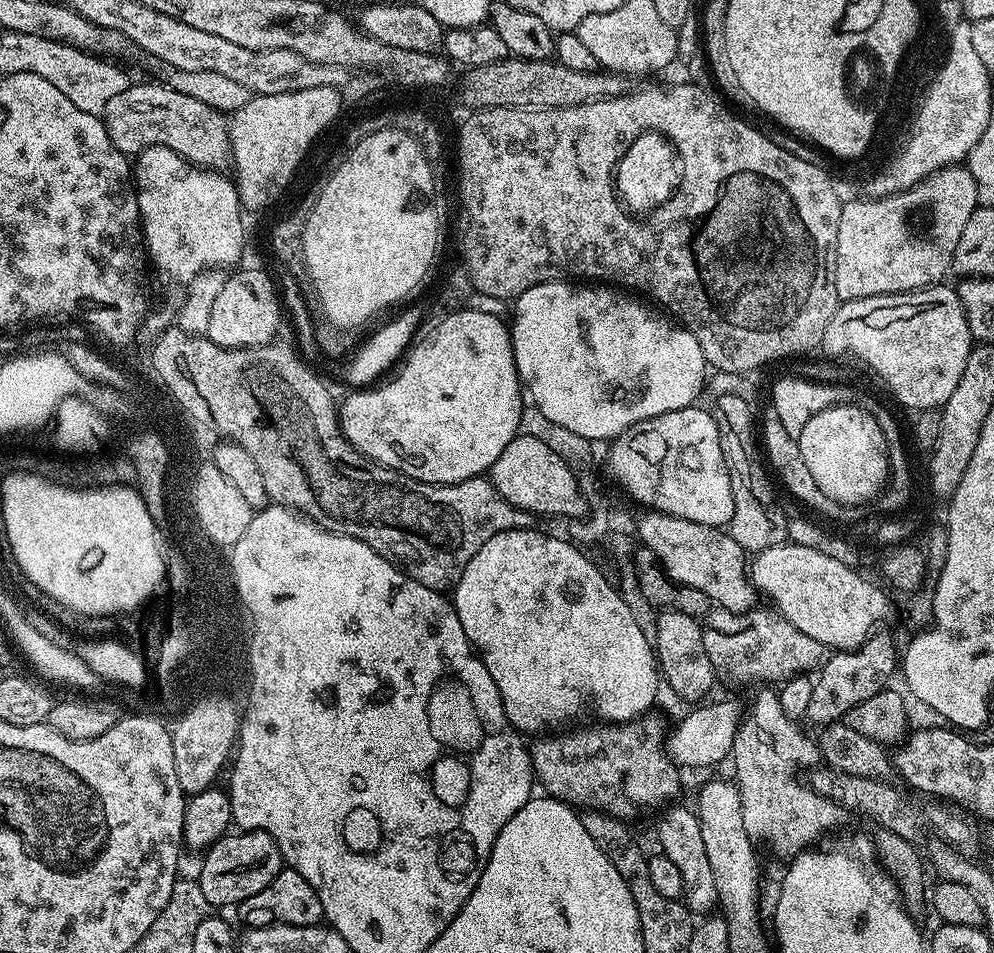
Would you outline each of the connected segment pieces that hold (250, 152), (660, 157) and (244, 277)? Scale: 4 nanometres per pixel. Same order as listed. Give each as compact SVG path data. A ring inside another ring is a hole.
M310 86L310 90L294 90L286 94L269 96L253 95L237 112L231 113L228 137L232 143L231 171L236 171L234 183L241 204L264 205L268 191L272 196L280 192L280 184L292 176L297 168L296 160L303 163L300 152L308 148L308 140L321 139L332 125L328 120L339 121L338 88L330 86Z
M644 132L627 148L616 165L614 190L620 202L634 214L651 212L660 207L676 191L679 163L674 147L658 132Z
M244 267L236 270L241 272L233 271L233 276L221 283L210 309L210 326L206 333L207 339L218 346L233 350L262 348L273 343L280 328L280 314L282 316L282 300L274 280L272 282L260 268Z

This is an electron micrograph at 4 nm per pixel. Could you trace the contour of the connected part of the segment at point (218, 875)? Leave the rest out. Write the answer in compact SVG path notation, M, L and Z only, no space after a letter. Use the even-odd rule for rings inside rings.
M236 830L225 834L214 841L203 856L198 883L202 894L206 894L209 906L238 906L246 898L254 898L254 894L258 894L258 890L266 890L266 886L274 882L280 869L285 867L282 854L278 850L278 842L274 842L270 834L259 830Z

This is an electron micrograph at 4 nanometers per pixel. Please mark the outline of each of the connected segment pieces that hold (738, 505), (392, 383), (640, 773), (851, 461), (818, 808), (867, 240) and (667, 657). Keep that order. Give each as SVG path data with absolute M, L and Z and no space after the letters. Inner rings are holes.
M726 394L716 400L711 414L718 426L718 434L722 442L722 458L726 462L726 470L730 474L730 486L734 494L734 514L726 528L731 532L734 542L738 542L738 546L744 548L745 553L757 554L788 540L789 517L783 516L779 506L771 504L766 497L756 496L755 490L752 489L752 484L764 484L768 476L770 480L769 469L762 463L762 456L758 451L758 436L754 431L754 424L752 428L752 409L754 408L751 403L734 394Z
M464 306L455 312L448 313L447 316L439 317L436 320L437 324L407 349L402 363L395 369L397 372L393 380L385 379L380 384L385 383L381 388L369 386L363 390L349 391L350 394L345 398L344 404L342 400L338 408L338 427L348 439L349 444L353 444L363 456L376 464L386 466L390 470L398 470L410 478L427 484L461 484L462 481L475 476L484 476L491 469L492 464L498 462L502 450L506 450L506 446L510 446L512 439L521 431L520 415L524 412L525 397L522 395L520 375L516 373L516 359L512 349L512 334L509 325L505 321L503 324L492 312L479 312L478 309L470 307Z
M652 715L627 724L600 722L595 725L597 728L580 728L553 740L537 739L540 741L533 743L530 751L539 787L541 784L553 800L621 818L672 802L667 800L679 794L682 772L668 754L666 727Z
M853 402L839 404L814 414L798 438L802 462L814 474L821 490L830 499L845 506L857 506L874 496L879 497L889 482L889 461L886 438L878 422L864 406Z
M761 687L757 692L760 693L753 698L752 705L747 705L746 715L734 734L730 755L736 771L734 783L742 802L742 826L746 826L746 834L753 842L769 844L774 855L791 858L813 847L824 838L819 836L826 835L831 828L838 827L846 812L829 796L796 781L795 772L799 768L811 770L821 763L817 741L783 712L780 697L771 687Z
M953 166L939 168L905 192L841 203L834 274L840 301L889 296L895 292L915 292L917 288L930 288L941 283L944 275L949 275L954 246L958 246L962 229L966 222L970 222L970 214L974 214L978 206L977 198L978 190L967 167Z
M661 611L656 620L654 651L663 683L680 700L689 700L696 706L711 697L712 687L718 684L718 677L710 658L706 655L706 645L702 642L701 621L690 614Z

